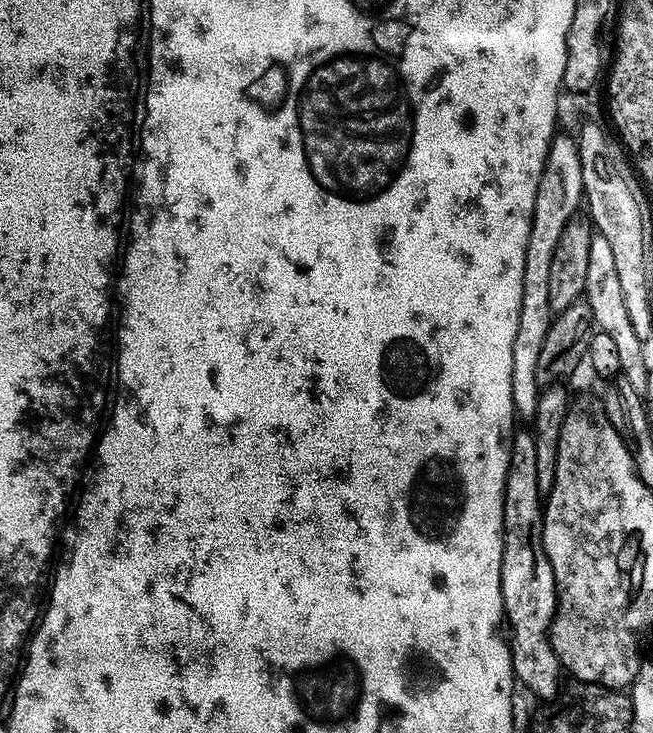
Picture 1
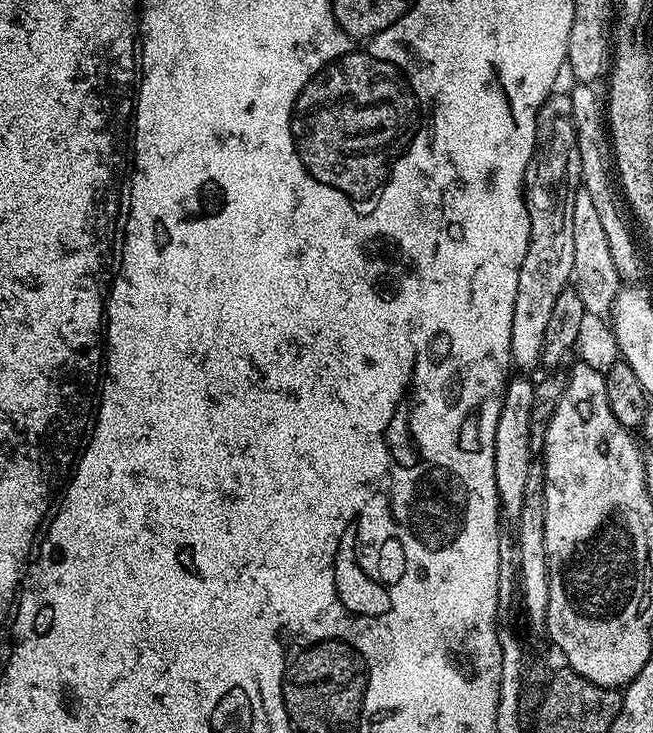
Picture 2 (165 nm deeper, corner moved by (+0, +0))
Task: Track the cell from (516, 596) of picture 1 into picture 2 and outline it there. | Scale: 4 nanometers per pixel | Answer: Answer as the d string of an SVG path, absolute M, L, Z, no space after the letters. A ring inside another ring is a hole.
M516 374L504 388L502 414L498 414L498 426L494 430L494 482L500 495L503 515L515 522L522 514L522 498L526 498L526 474L534 462L530 446L530 409L534 403L535 383L524 374Z

